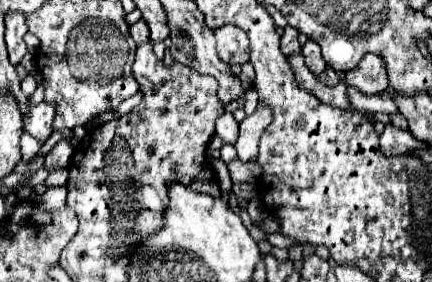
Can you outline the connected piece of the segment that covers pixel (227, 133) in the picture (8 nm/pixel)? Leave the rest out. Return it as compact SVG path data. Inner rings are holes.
M225 112L223 116L217 118L217 136L227 142L227 144L235 144L237 142L237 134L239 134L239 124L235 122L233 114Z

